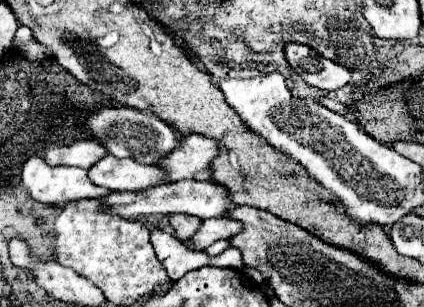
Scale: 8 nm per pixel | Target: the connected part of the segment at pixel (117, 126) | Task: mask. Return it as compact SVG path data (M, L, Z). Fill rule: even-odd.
M118 106L118 108L102 108L98 112L92 112L84 124L88 132L100 140L106 148L108 154L116 158L132 158L140 164L158 164L160 158L168 156L176 148L182 146L182 136L174 128L170 128L166 122L162 122L158 116L144 114L140 110L128 108L128 106ZM104 120L110 120L110 128L104 128Z

